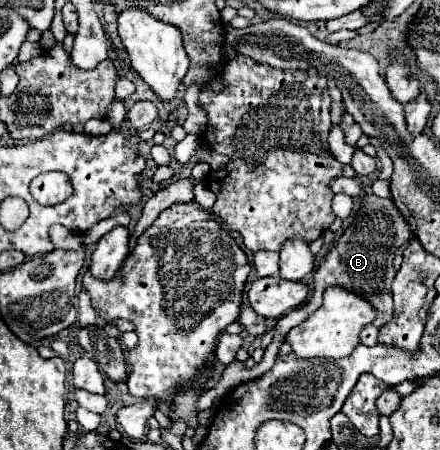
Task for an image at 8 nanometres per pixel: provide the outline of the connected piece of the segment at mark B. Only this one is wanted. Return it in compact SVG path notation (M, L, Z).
M366 194L366 198L362 200L362 206L356 214L356 222L350 224L350 228L346 228L346 232L342 234L342 238L338 242L334 242L326 256L322 258L316 274L314 274L314 292L312 296L308 298L308 302L292 312L288 312L288 316L284 316L282 320L278 320L276 324L276 334L274 334L274 340L272 344L264 350L264 360L260 364L256 364L254 368L250 370L240 370L240 362L238 360L232 360L220 382L208 390L204 396L200 396L200 410L206 410L210 408L210 404L216 400L216 398L222 398L226 396L228 392L232 392L240 382L246 382L246 380L254 380L262 374L266 374L274 362L276 362L276 354L278 354L278 348L280 344L284 342L286 334L290 332L290 328L294 328L294 324L300 324L300 318L304 314L312 314L320 304L322 304L322 294L328 286L336 284L336 286L342 286L346 290L352 290L356 296L368 300L374 310L376 310L376 320L374 324L380 328L384 326L390 318L392 318L392 280L394 280L394 256L396 256L396 250L406 242L414 238L412 230L408 228L408 222L406 218L396 210L396 204L392 202L392 198L378 198L376 194Z

